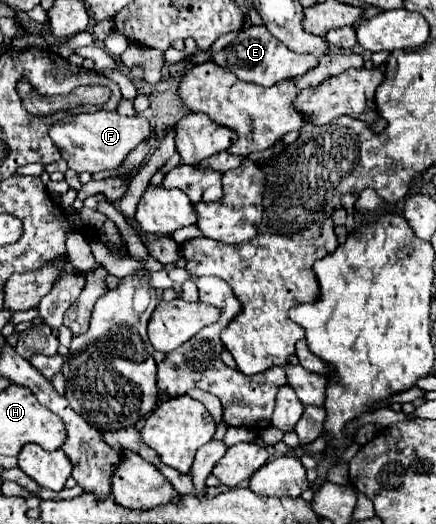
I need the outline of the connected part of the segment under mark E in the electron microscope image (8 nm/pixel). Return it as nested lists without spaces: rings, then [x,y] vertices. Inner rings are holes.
[[[249,26],[229,46],[225,46],[219,54],[215,54],[213,62],[235,72],[239,80],[253,82],[257,86],[273,86],[279,80],[297,78],[297,76],[309,72],[317,64],[317,58],[309,56],[309,54],[291,52],[265,26]]]

